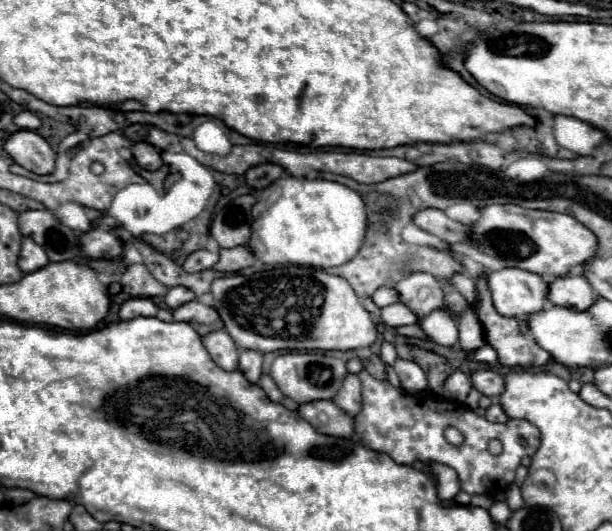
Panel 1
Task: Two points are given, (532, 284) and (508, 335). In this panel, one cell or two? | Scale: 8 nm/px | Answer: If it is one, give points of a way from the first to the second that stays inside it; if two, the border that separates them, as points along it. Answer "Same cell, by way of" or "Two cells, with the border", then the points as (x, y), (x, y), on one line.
Two cells, with the border (486, 275), (487, 288), (489, 289), (495, 310), (499, 314), (501, 314), (501, 316), (506, 316), (507, 318), (516, 318), (519, 320)

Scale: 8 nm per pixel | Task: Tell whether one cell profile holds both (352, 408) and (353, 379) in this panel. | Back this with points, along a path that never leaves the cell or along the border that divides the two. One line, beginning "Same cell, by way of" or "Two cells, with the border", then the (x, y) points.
Same cell, by way of (350, 406)

